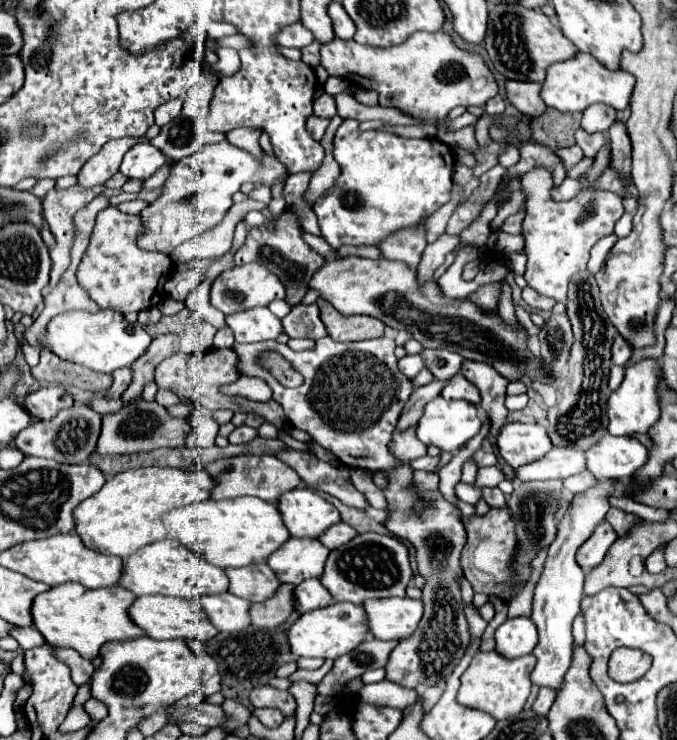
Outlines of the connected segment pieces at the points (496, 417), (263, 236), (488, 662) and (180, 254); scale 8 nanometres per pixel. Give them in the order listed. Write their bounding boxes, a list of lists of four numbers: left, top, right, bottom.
[[461,360,507,436],[235,210,323,304],[457,652,535,720],[171,198,265,264]]

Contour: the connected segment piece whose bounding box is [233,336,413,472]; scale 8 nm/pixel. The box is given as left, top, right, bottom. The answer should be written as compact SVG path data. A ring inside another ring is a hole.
M325 336L317 340L315 350L305 352L295 352L277 340L257 344L235 342L233 350L237 354L237 372L241 376L263 378L271 386L273 398L283 406L287 420L295 428L307 432L311 436L311 444L323 446L349 468L379 472L395 466L393 456L387 450L387 442L401 414L401 406L407 402L413 390L413 384L397 368L393 338L383 336L377 340L335 342L333 338ZM261 350L277 350L287 354L289 362L307 362L307 380L299 388L281 386L267 370L257 368L255 356Z

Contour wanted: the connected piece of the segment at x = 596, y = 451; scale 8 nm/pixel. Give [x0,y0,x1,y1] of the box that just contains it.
[585,434,647,480]

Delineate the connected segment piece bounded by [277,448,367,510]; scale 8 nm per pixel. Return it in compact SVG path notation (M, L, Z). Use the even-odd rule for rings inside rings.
M291 448L283 450L281 454L277 454L277 458L281 462L289 464L293 470L297 470L297 474L301 476L301 480L309 488L327 492L327 494L339 498L347 506L355 506L359 510L365 510L367 500L351 484L351 478L349 478L349 472L347 470L339 470L339 468L331 466L329 462L321 462L313 454L297 452L297 450L291 450Z

